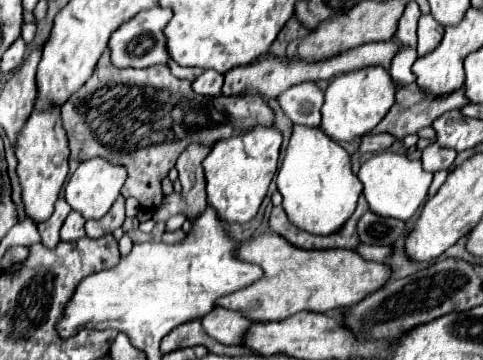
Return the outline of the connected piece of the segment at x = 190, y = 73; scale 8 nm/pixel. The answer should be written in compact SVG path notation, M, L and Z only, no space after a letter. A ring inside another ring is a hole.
M170 61L168 67L170 67L172 75L176 75L178 79L188 79L188 81L194 81L198 75L204 73L200 67L180 67L176 61Z

